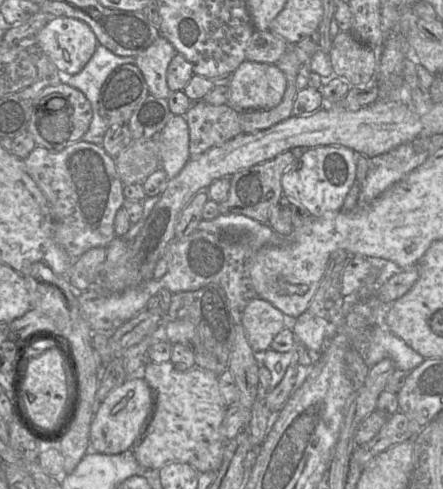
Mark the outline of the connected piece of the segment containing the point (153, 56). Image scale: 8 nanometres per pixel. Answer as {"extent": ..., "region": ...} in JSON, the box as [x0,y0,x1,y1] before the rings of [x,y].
{"extent":[135,35,176,99],"region":[[[160,35],[147,49],[135,57],[135,65],[141,71],[150,94],[164,99],[169,97],[167,69],[176,53],[173,45]]]}

